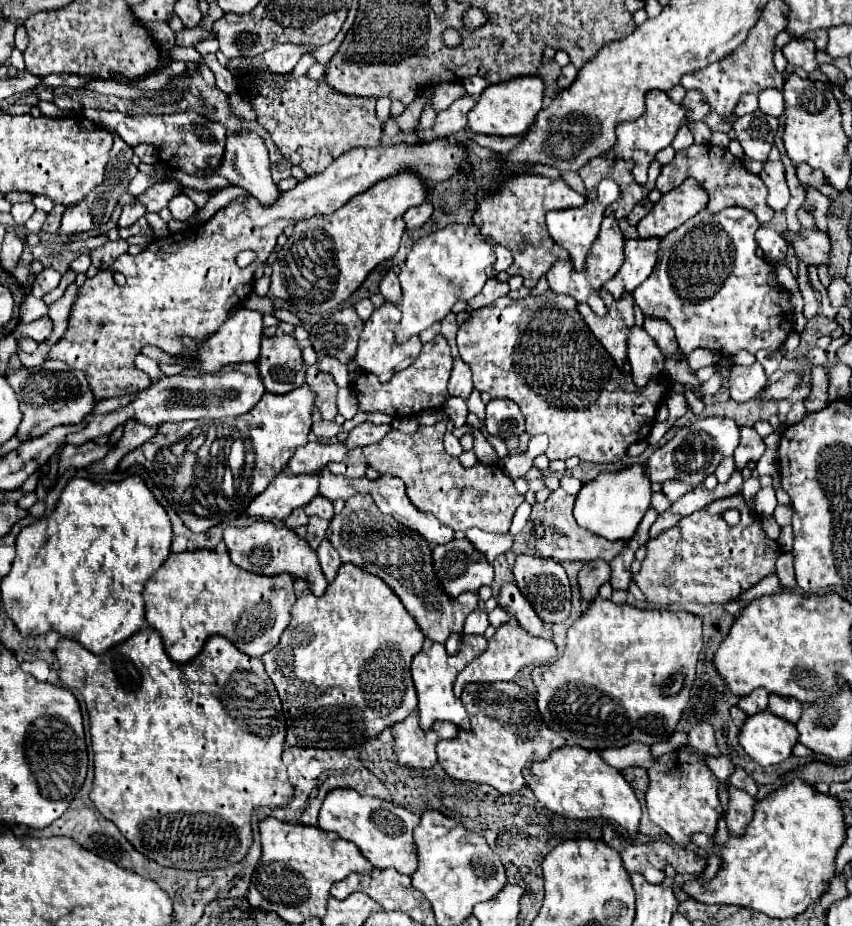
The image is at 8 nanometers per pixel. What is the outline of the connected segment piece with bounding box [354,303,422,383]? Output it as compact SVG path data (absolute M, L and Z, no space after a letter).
M384 303L382 307L378 307L372 313L372 317L364 323L364 329L360 333L360 345L358 345L358 353L356 353L354 361L356 361L356 365L362 371L374 373L382 383L390 381L394 373L410 367L416 361L416 357L418 357L418 353L422 349L422 341L416 339L416 337L410 339L408 343L400 345L400 347L396 345L396 341L394 341L394 329L396 329L398 321L400 321L400 309L396 305L392 305L392 303Z

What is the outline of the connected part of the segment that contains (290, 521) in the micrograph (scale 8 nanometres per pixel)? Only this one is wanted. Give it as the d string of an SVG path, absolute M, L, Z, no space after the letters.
M294 509L292 515L288 519L284 519L284 525L294 529L294 527L300 527L300 525L306 525L308 523L308 517L304 513L304 509Z

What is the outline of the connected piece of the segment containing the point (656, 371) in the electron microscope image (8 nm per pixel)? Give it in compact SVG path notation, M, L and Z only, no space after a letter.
M634 327L628 337L628 361L632 367L634 385L648 385L654 377L664 375L664 355L646 335L644 329Z

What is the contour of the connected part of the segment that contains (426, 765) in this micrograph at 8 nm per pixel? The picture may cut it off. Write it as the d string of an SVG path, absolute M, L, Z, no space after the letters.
M414 711L404 721L398 721L394 727L394 753L402 765L416 769L430 769L436 765L436 743L440 739L454 739L458 727L450 721L436 721L430 731L420 729L418 713Z

